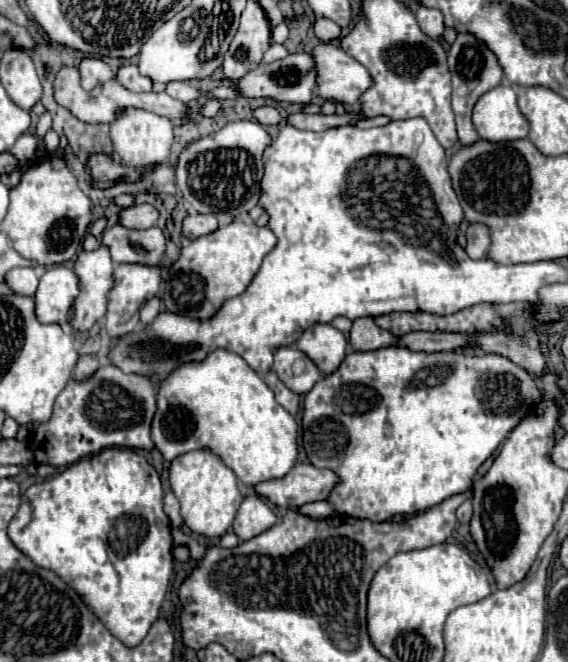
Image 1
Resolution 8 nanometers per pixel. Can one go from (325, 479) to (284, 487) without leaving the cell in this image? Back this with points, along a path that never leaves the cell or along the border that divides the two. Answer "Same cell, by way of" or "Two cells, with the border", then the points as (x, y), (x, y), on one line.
Same cell, by way of (304, 482)

